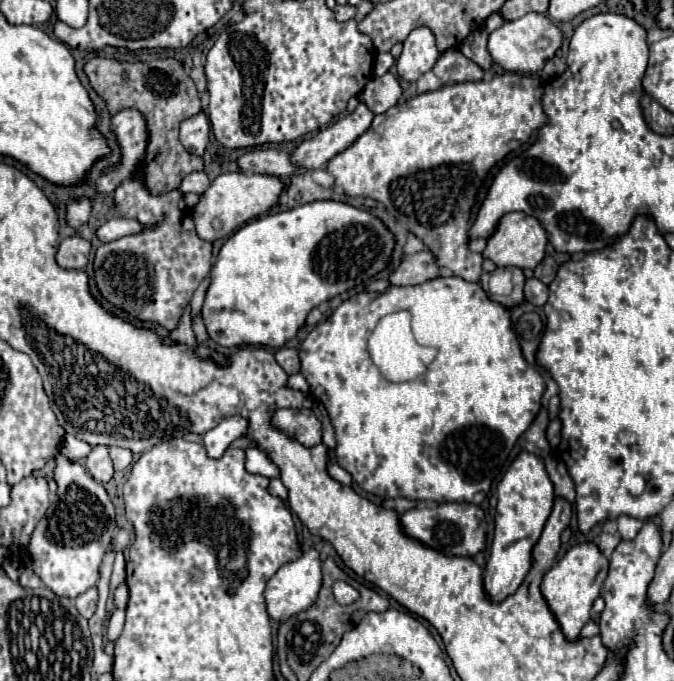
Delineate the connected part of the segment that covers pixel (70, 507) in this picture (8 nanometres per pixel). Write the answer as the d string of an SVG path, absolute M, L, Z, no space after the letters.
M58 455L54 479L58 483L56 499L52 499L44 519L40 519L30 537L26 567L30 567L58 597L74 599L98 581L102 557L116 533L116 513L106 489L96 483L78 461Z

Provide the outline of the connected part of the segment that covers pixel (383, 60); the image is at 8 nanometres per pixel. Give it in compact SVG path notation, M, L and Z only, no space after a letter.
M378 53L376 57L376 63L374 63L374 73L376 75L384 75L394 63L394 57L390 53Z

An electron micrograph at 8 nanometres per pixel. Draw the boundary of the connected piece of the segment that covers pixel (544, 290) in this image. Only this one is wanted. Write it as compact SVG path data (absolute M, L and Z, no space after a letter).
M528 277L524 283L524 297L526 301L542 307L548 299L548 287L542 281L538 281L536 277Z

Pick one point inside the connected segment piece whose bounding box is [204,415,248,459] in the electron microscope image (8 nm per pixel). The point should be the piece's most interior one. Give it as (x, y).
(216, 440)

